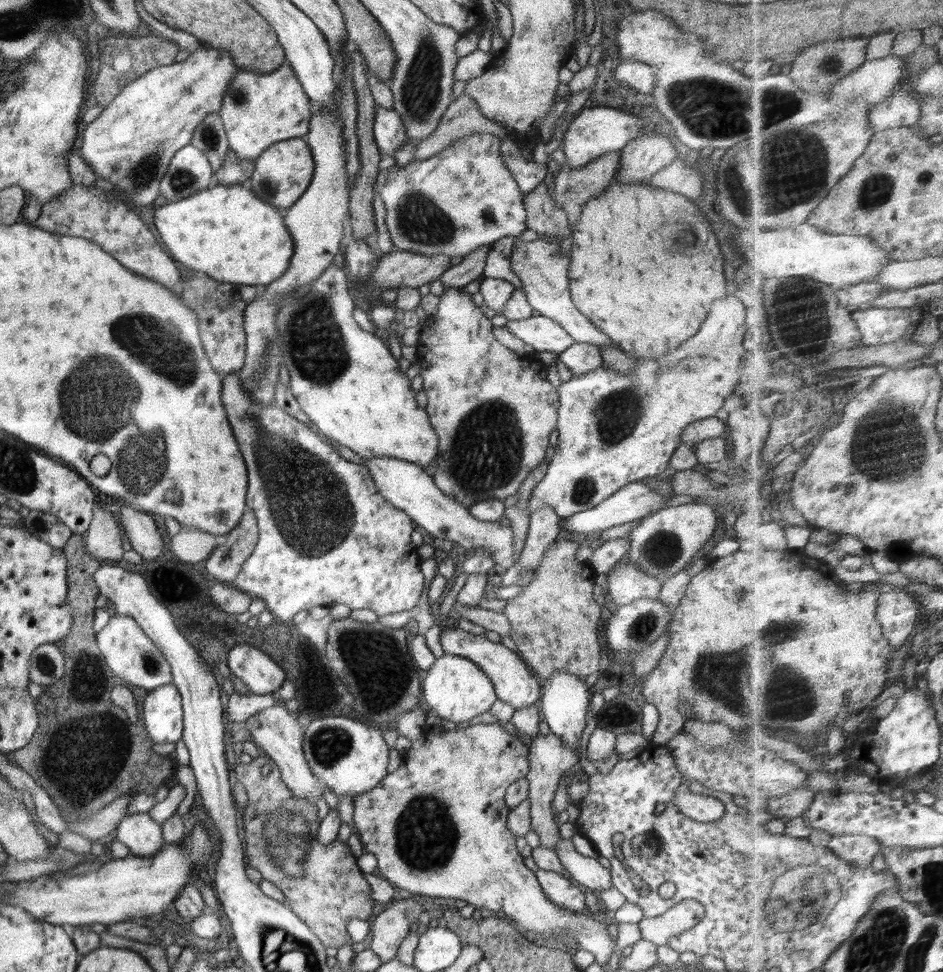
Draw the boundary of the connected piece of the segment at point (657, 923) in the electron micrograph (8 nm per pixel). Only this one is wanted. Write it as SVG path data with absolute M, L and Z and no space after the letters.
M681 900L660 916L643 917L638 923L641 938L652 942L657 947L664 946L672 936L696 926L704 915L704 907L697 900Z

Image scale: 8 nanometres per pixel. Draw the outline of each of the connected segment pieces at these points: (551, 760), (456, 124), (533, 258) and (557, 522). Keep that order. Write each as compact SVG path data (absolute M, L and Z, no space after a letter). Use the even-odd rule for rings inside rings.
M538 734L528 752L529 771L525 779L529 784L530 828L540 837L541 846L555 851L555 844L561 839L557 814L553 811L552 802L558 788L562 773L580 763L578 750L568 749L554 734L543 736Z
M461 94L448 106L439 127L431 136L420 140L412 161L421 161L451 146L455 138L473 132L491 132L500 139L508 137L507 127L486 118L468 95Z
M544 238L533 241L517 239L513 245L511 268L521 280L522 289L532 309L560 324L576 343L594 344L598 347L616 347L615 342L612 342L608 335L604 335L602 330L596 329L573 303L568 278L569 253L562 252L558 241Z
M543 504L540 508L531 510L529 531L524 548L519 561L503 573L502 587L516 584L520 580L520 574L523 570L534 572L541 565L545 552L549 550L550 545L562 531L562 519L549 504Z

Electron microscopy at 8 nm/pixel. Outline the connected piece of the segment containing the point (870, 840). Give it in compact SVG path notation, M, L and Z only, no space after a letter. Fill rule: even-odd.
M837 834L829 844L831 849L844 860L849 860L855 868L867 870L875 862L876 855L884 845L874 836L867 834Z

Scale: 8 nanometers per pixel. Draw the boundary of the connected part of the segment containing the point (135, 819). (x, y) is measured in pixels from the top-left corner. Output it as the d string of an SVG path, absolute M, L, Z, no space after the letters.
M147 813L130 814L117 826L116 839L125 844L132 854L149 857L165 843L161 824Z

